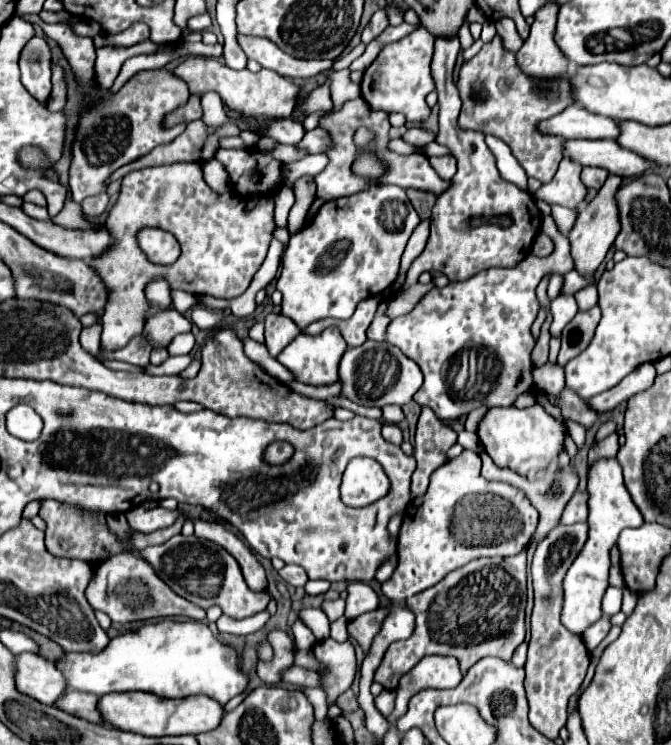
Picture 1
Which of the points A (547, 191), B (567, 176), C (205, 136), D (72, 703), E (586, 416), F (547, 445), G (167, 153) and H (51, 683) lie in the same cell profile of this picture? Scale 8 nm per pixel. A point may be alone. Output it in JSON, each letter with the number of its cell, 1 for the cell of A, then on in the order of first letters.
{"A":1,"B":1,"C":2,"D":3,"E":4,"F":5,"G":2,"H":6}

